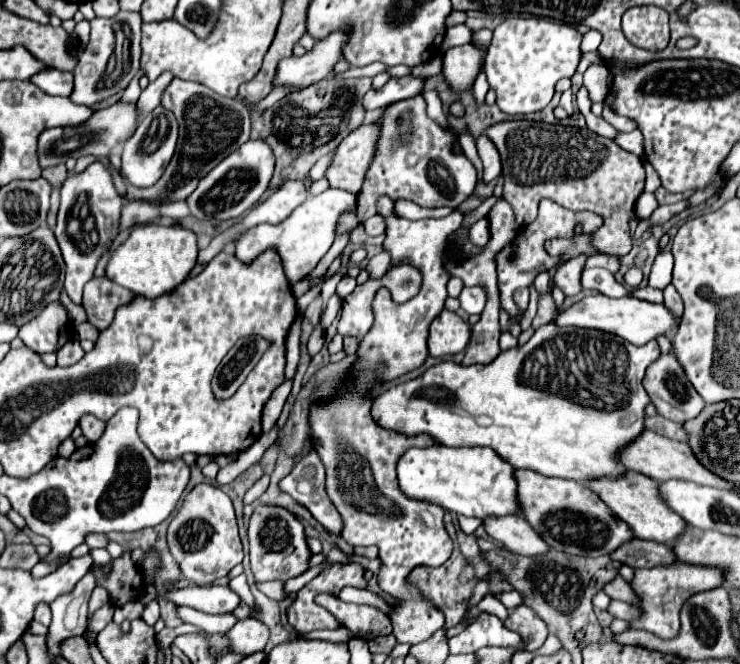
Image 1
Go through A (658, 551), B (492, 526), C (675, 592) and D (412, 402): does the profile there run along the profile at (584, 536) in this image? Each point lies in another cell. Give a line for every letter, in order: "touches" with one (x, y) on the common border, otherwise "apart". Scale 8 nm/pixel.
A: touches (621, 545)
B: touches (535, 530)
C: apart
D: touches (551, 476)

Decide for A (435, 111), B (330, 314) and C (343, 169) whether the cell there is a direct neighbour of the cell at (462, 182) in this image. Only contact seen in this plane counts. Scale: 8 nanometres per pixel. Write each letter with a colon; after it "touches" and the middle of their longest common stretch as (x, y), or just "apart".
A: touches (429, 116)
B: apart
C: touches (372, 159)

